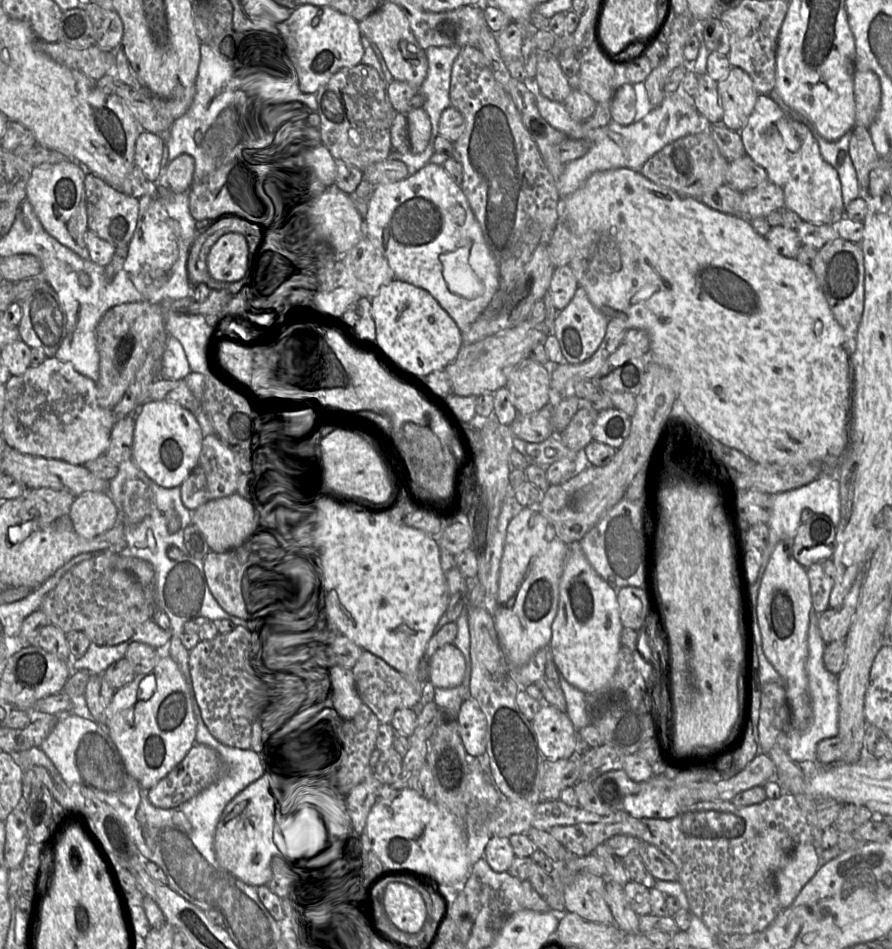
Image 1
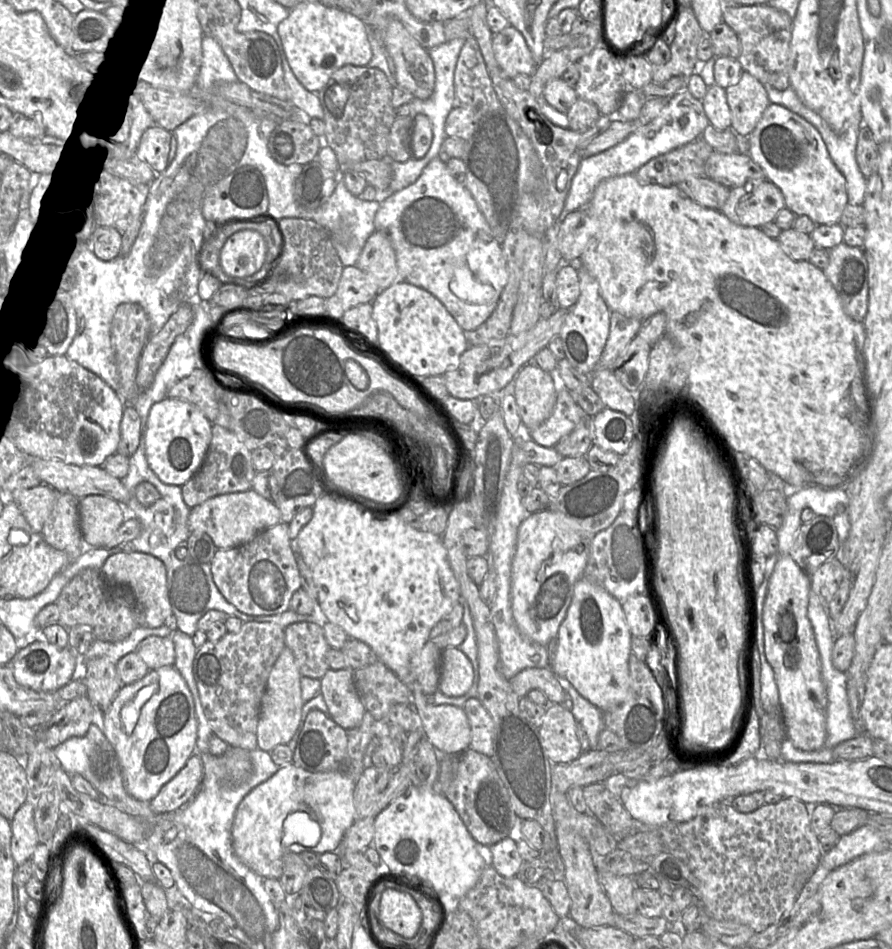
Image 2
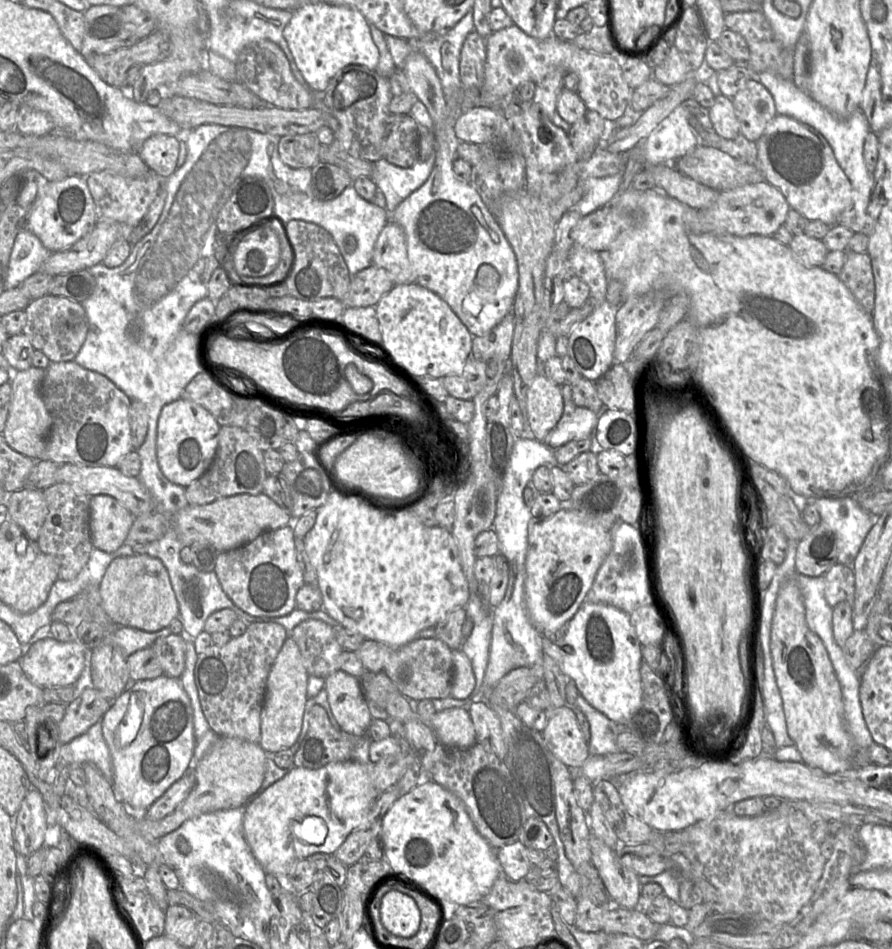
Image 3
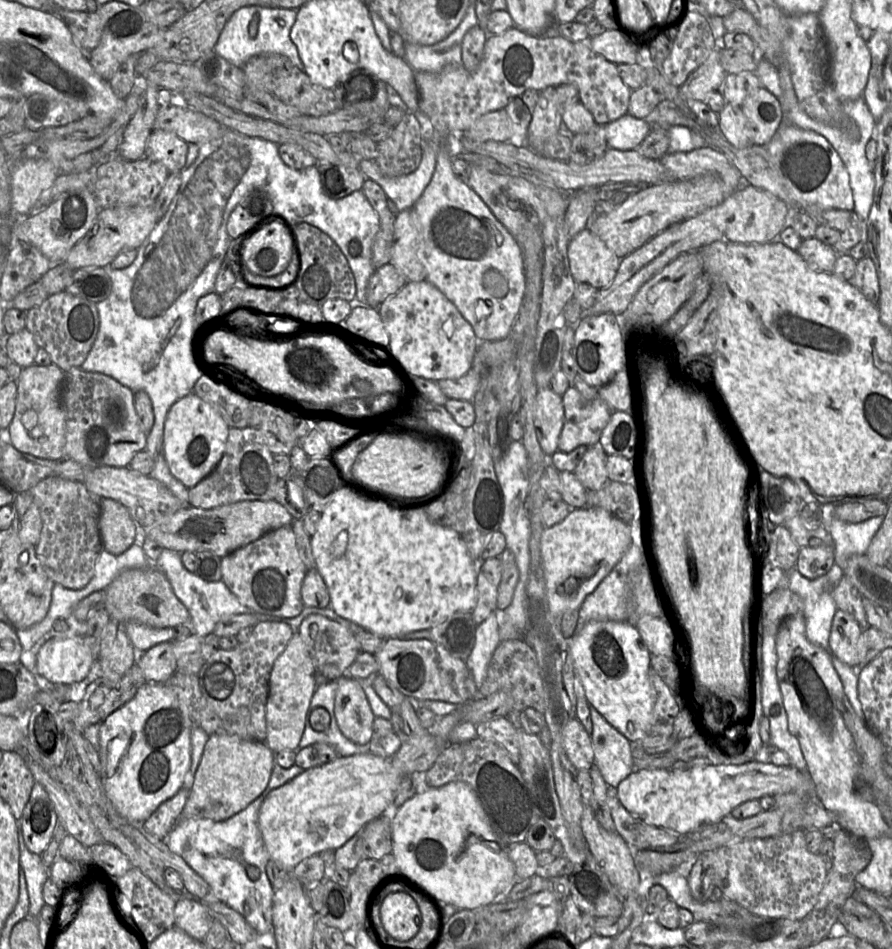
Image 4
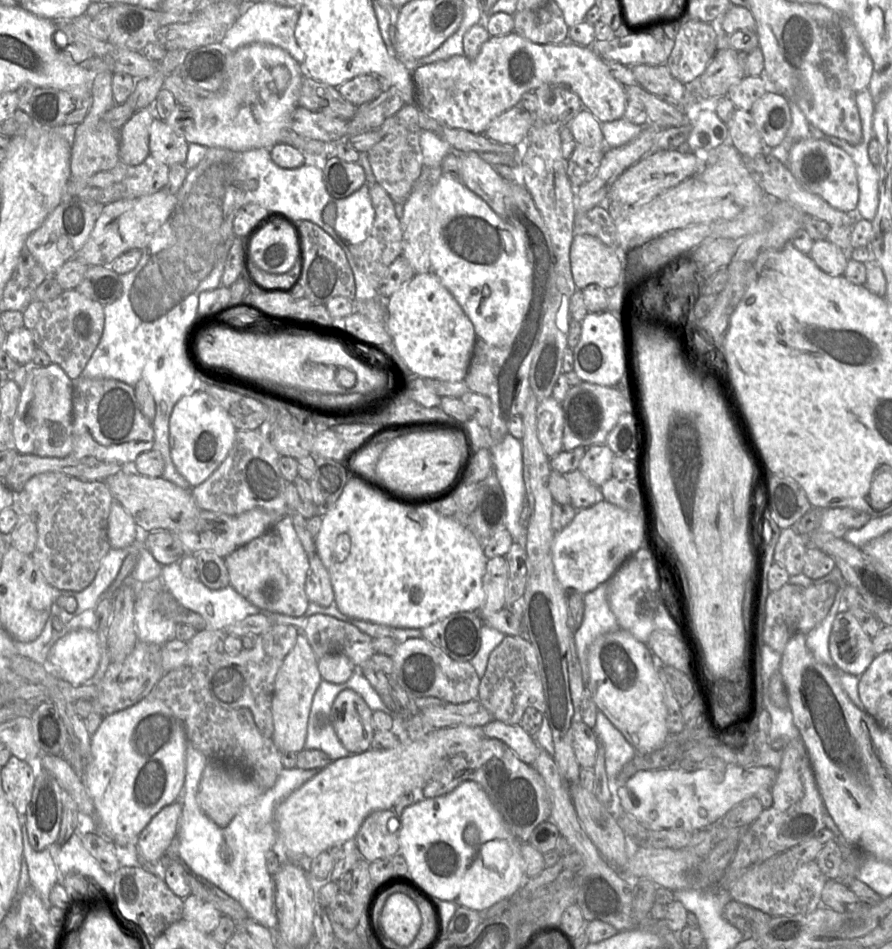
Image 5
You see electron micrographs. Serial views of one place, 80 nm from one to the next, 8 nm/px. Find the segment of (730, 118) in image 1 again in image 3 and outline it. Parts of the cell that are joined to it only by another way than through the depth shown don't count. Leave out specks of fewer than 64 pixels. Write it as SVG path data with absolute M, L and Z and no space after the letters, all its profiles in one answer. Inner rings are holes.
M751 79L732 99L740 134L757 142L777 115L771 93L758 80Z

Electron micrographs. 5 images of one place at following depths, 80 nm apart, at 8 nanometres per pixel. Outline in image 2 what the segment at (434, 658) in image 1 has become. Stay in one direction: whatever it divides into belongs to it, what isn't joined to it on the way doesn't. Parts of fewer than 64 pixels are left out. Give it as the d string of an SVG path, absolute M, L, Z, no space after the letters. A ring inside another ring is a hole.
M457 647L442 650L438 690L448 697L464 695L472 684L470 661Z

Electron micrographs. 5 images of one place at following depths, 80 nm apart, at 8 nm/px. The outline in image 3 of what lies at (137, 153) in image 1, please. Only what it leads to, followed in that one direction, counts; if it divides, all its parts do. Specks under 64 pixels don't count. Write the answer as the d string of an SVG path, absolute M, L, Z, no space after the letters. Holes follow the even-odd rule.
M154 134L144 141L139 156L152 173L160 178L166 178L177 169L179 151L179 138Z

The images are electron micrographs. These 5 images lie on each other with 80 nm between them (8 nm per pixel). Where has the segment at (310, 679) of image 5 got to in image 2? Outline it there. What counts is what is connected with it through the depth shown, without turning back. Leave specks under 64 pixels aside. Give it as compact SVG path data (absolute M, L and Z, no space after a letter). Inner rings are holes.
M285 647L273 665L262 697L257 725L257 748L271 752L276 746L287 744L296 732L304 702L301 695L301 674L293 652Z

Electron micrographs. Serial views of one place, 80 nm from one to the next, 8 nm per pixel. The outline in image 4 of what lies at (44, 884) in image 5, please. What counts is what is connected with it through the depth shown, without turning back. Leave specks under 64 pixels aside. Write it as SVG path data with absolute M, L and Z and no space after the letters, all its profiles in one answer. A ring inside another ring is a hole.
M15 818L15 820L19 842L20 867L25 874L29 896L28 916L37 918L45 905L43 885L49 879L49 868L45 867L40 855L30 852L26 847L21 829L21 819Z

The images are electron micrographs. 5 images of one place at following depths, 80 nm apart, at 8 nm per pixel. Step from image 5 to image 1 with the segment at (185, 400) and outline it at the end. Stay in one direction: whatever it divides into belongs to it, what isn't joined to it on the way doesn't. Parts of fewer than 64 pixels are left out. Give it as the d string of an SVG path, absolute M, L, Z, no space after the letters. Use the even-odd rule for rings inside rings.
M166 400L146 401L134 414L132 459L160 486L180 486L196 466L204 439L194 414L180 404Z

